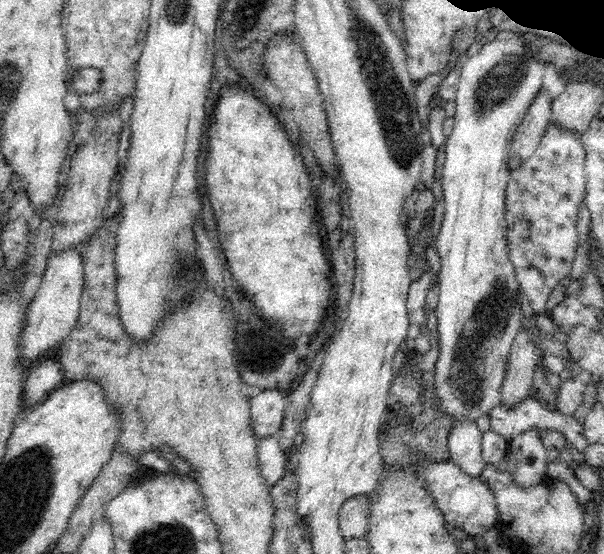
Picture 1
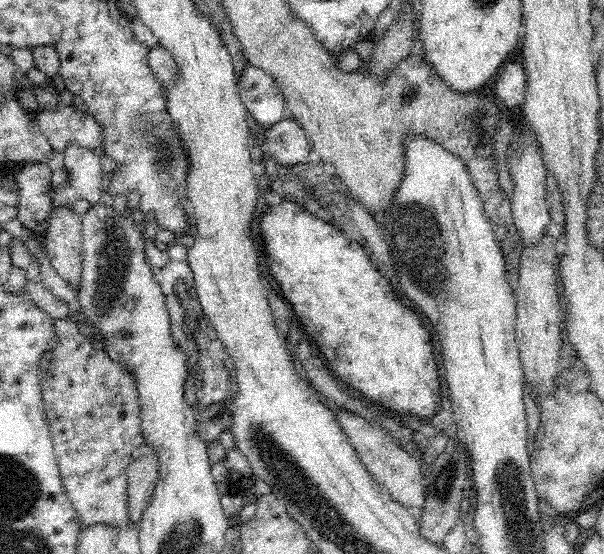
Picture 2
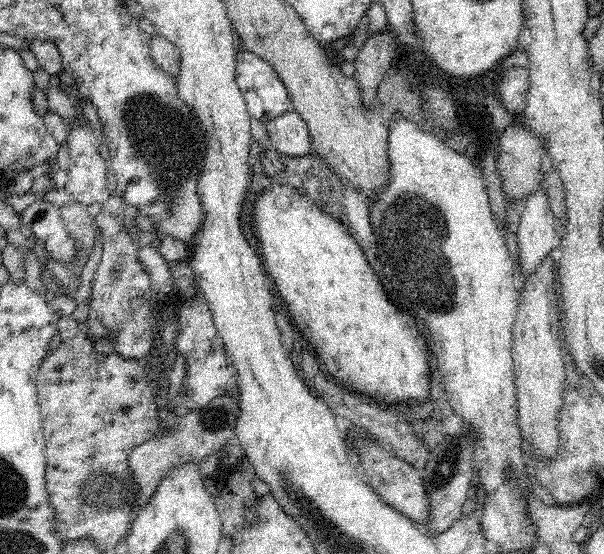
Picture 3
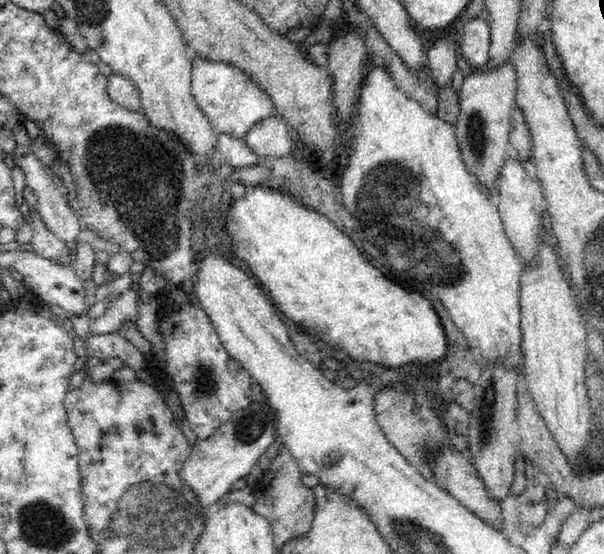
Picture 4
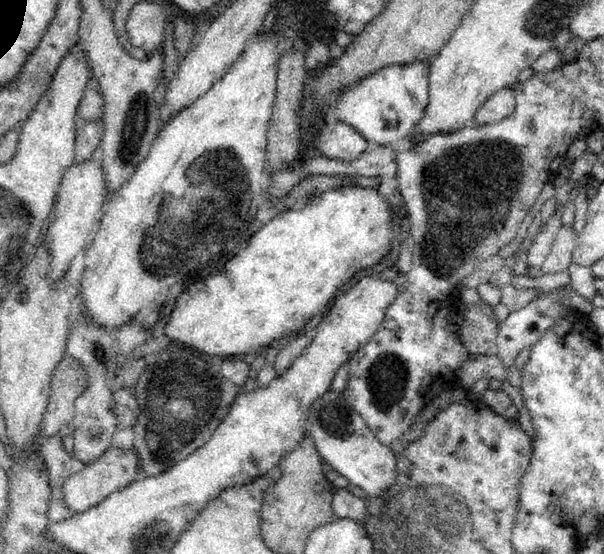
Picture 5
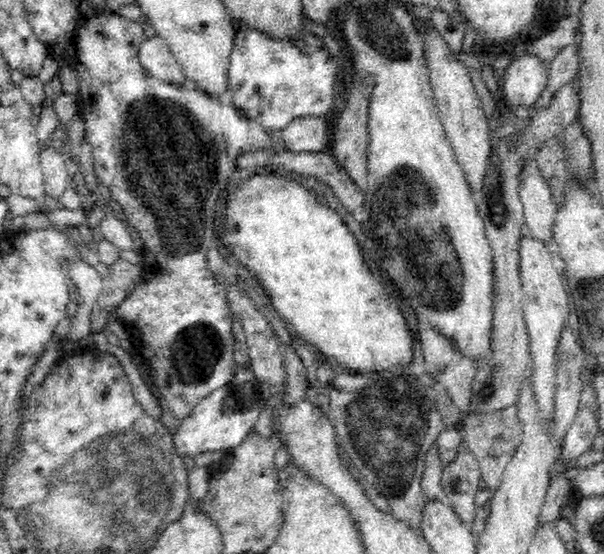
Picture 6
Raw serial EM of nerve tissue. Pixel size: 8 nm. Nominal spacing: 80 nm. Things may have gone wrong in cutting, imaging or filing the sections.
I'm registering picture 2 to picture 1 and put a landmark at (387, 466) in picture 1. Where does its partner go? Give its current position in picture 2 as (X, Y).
(154, 128)

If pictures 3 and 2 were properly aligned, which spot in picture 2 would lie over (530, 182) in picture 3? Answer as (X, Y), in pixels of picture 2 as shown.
(524, 175)

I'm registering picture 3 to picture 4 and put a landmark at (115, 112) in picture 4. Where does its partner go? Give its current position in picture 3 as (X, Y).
(153, 74)

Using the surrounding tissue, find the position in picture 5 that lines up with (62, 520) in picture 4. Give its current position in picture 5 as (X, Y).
(519, 550)

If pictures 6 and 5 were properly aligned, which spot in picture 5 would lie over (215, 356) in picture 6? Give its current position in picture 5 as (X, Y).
(367, 380)

